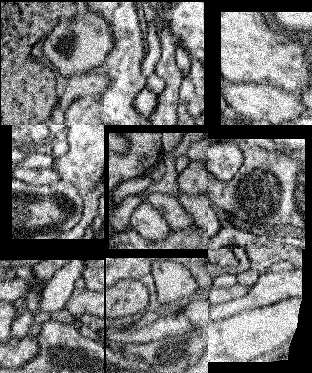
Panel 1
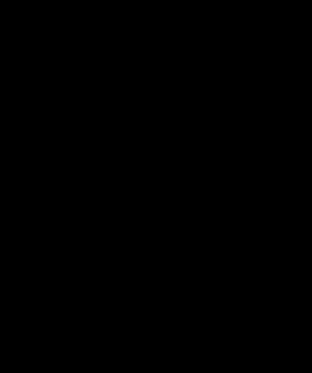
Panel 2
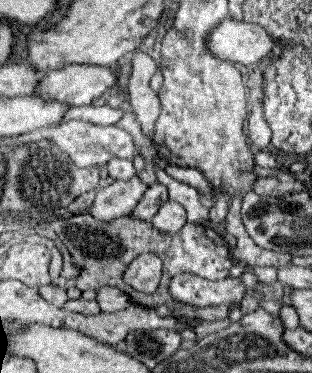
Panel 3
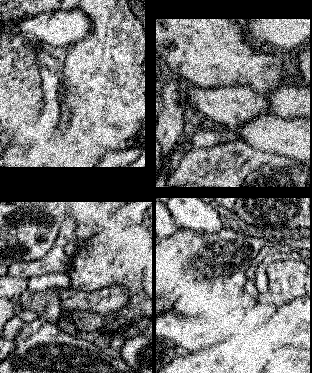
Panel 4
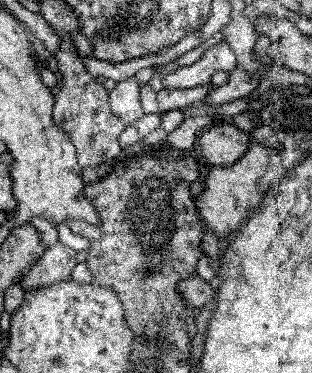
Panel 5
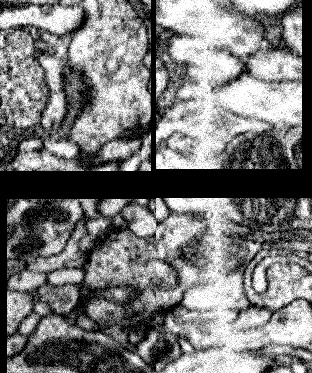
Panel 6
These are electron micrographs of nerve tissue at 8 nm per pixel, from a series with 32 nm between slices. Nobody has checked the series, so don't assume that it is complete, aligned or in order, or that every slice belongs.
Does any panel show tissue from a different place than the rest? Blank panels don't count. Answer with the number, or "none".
5

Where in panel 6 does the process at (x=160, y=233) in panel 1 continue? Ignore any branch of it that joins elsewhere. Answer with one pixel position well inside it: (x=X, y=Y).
(x=138, y=220)

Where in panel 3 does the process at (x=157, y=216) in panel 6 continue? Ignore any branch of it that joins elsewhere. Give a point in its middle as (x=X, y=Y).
(x=150, y=205)

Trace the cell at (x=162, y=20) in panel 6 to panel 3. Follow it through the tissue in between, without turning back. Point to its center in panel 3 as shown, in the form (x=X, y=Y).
(x=108, y=24)

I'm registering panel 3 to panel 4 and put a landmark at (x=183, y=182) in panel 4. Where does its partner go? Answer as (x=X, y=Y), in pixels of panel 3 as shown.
(x=131, y=158)

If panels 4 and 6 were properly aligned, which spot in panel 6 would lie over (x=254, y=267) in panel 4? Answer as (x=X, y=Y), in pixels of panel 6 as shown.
(x=250, y=269)

